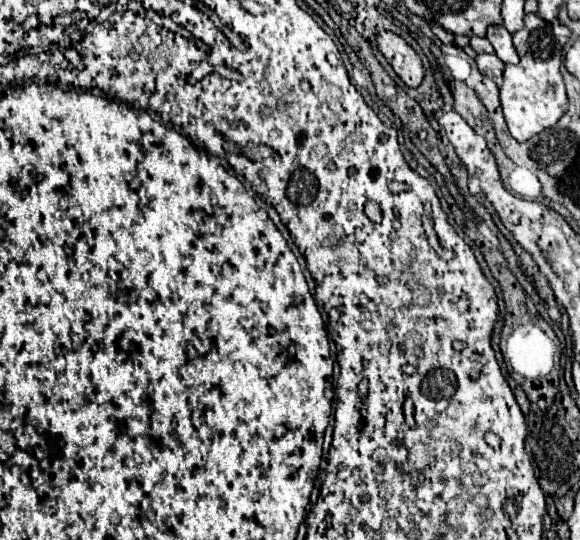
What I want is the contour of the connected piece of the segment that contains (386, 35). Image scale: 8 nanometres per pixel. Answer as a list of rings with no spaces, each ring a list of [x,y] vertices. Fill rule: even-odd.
[[[381,32],[377,38],[377,46],[409,88],[417,88],[423,82],[425,78],[423,62],[419,54],[401,36],[393,32]]]

